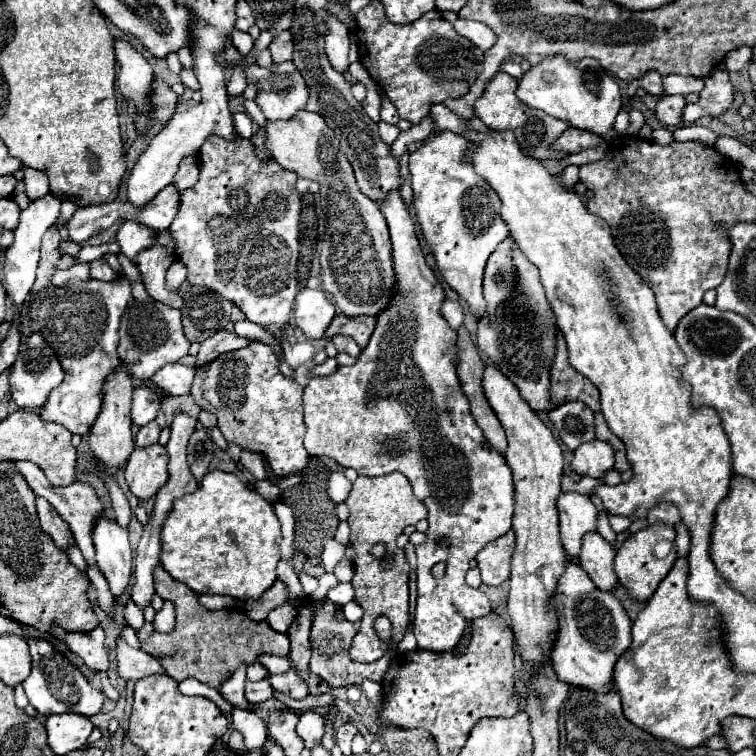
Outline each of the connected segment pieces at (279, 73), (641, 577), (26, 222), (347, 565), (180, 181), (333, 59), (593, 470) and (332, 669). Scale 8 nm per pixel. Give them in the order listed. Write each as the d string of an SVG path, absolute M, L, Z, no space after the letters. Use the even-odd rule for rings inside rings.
M284 62L284 64L272 64L268 68L262 68L258 64L250 64L244 68L248 84L258 84L258 94L256 94L256 104L264 112L268 120L290 120L298 110L306 108L308 102L308 86L304 84L302 74L294 66L294 62Z
M656 522L652 526L646 526L644 530L638 530L636 534L630 534L626 538L626 542L620 546L620 550L616 552L616 574L620 578L620 584L632 594L634 600L648 600L654 590L658 588L658 584L666 578L666 574L670 572L670 568L674 566L676 562L676 554L670 554L666 560L656 560L652 556L652 548L658 540L670 540L674 542L676 538L676 530L674 526L668 526L668 524L662 524L662 522Z
M46 194L40 200L34 200L28 204L26 210L22 210L20 214L20 224L14 232L14 244L6 250L6 262L4 262L4 284L6 284L6 292L8 298L14 302L14 312L22 306L24 298L30 294L34 280L36 280L36 268L38 268L38 260L40 260L40 240L44 236L44 232L56 222L60 214L60 200L52 194Z
M343 558L337 564L334 574L340 583L351 582L354 575L352 561L347 558Z
M186 156L184 160L180 160L178 172L176 172L172 184L174 184L176 190L182 194L184 190L192 188L192 186L196 184L196 180L198 180L198 162L196 162L196 158Z
M332 14L326 16L326 24L328 24L328 30L330 30L328 36L324 38L328 60L330 60L330 64L336 72L346 74L348 66L350 66L350 62L348 62L348 46L350 46L348 28Z
M592 440L588 444L582 444L574 452L572 460L572 470L578 476L590 476L602 482L604 474L614 468L614 450L610 444Z
M320 600L320 602L310 602L312 610L314 610L314 624L312 624L312 660L310 660L310 670L314 674L318 674L324 682L328 682L332 688L336 686L360 686L364 680L376 680L382 682L392 658L396 652L388 652L384 654L380 660L372 662L372 664L362 664L362 662L354 662L348 656L348 648L352 646L352 638L354 638L354 624L348 622L342 616L342 608L330 600Z

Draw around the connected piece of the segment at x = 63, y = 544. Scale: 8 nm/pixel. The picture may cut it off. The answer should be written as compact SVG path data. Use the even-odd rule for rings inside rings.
M38 496L36 498L36 506L38 506L38 516L40 516L42 530L54 538L54 542L56 542L58 548L66 550L68 544L74 542L74 536L72 536L68 524L60 518L60 514L52 508L52 504L48 500L44 500L44 498Z

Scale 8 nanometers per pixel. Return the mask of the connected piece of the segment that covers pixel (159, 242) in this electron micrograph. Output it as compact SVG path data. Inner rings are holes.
M154 230L154 236L156 244L152 244L152 248L144 248L144 252L140 252L140 256L136 256L132 264L138 268L148 294L156 302L180 310L182 292L166 288L166 270L176 262L172 234L168 230Z

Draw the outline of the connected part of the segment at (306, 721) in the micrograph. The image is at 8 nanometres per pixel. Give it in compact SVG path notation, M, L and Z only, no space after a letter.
M302 712L300 722L296 726L296 732L304 740L308 750L320 746L320 740L324 736L324 718L322 718L322 714L318 714L318 712Z

